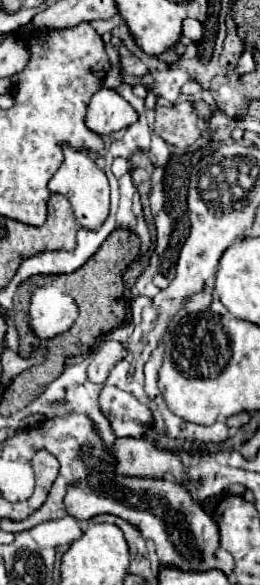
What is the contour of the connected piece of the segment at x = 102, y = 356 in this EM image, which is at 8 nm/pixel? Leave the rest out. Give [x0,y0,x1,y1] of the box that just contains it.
[88,341,126,383]

